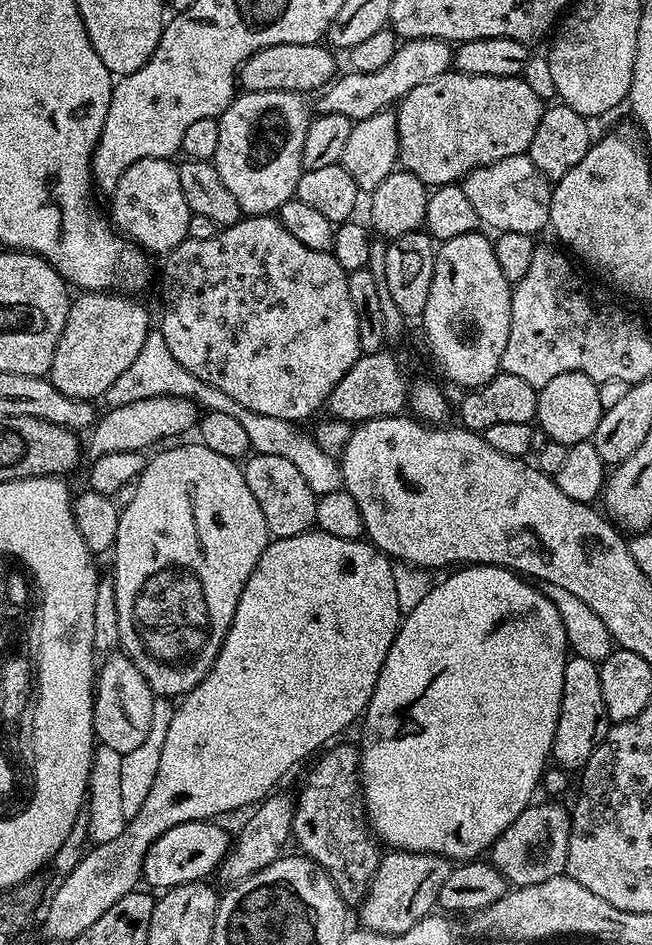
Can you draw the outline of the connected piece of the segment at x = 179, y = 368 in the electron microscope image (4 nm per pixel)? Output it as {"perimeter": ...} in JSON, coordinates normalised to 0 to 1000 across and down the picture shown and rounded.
{"perimeter":[[[233,362],[221,367],[212,379],[206,379],[206,383],[199,383],[199,387],[193,387],[193,393],[175,403],[175,408],[169,408],[169,413],[160,415],[158,422],[166,423],[167,433],[255,418],[294,423],[308,433],[353,438],[363,447],[371,447],[377,459],[383,459],[388,479],[426,480],[439,485],[439,489],[451,489],[452,495],[463,501],[463,506],[469,506],[469,510],[479,515],[479,522],[486,527],[523,520],[528,507],[521,501],[521,488],[494,476],[483,460],[465,461],[454,454],[459,452],[446,444],[414,442],[414,438],[396,438],[390,434],[377,434],[377,430],[371,430],[371,425],[359,425],[353,417],[340,417],[340,413],[298,400],[298,396],[291,396],[291,392],[285,392],[285,387],[279,387],[279,383],[273,383],[273,379],[267,379],[256,368],[244,363],[239,364]]]}

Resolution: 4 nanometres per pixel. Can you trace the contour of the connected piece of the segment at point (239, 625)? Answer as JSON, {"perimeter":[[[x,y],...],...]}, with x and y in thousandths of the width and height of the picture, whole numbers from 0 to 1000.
{"perimeter":[[[474,561],[456,567],[431,567],[411,575],[402,590],[396,590],[396,599],[390,599],[390,607],[383,607],[371,624],[371,633],[365,633],[353,667],[334,688],[328,705],[319,710],[316,717],[310,717],[310,722],[304,722],[304,726],[298,726],[298,730],[275,742],[273,748],[265,752],[261,772],[255,772],[255,785],[248,785],[248,802],[242,802],[242,819],[236,819],[236,832],[230,832],[230,840],[224,840],[218,857],[212,857],[212,861],[201,865],[190,876],[215,893],[215,899],[230,899],[241,887],[275,872],[299,868],[330,869],[333,866],[344,866],[337,863],[348,859],[362,859],[379,851],[397,852],[452,808],[463,807],[477,796],[489,797],[494,787],[514,784],[520,780],[515,778],[526,770],[537,769],[544,762],[548,765],[557,759],[617,655],[610,629],[604,624],[601,599],[603,594],[558,569],[532,571],[512,569],[512,565],[489,561]]]}

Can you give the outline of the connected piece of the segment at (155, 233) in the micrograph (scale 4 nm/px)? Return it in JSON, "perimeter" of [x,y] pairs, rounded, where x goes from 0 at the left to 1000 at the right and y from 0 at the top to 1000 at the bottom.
{"perimeter":[[[218,167],[206,171],[206,176],[181,188],[181,197],[169,207],[169,233],[179,247],[227,269],[265,267],[279,255],[288,253],[294,223],[285,218],[285,210],[279,210],[273,177],[264,172],[262,168],[248,167]]]}

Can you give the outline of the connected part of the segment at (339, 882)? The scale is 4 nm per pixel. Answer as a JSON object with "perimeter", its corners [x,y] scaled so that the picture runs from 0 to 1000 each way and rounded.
{"perimeter":[[[511,786],[502,793],[505,796],[489,801],[492,804],[472,817],[460,843],[452,843],[448,885],[451,893],[454,889],[460,896],[456,898],[509,930],[529,958],[546,959],[564,947],[564,939],[583,915],[586,897],[567,879],[566,869],[560,867],[561,856],[549,841],[552,797],[548,788],[521,786]]]}

